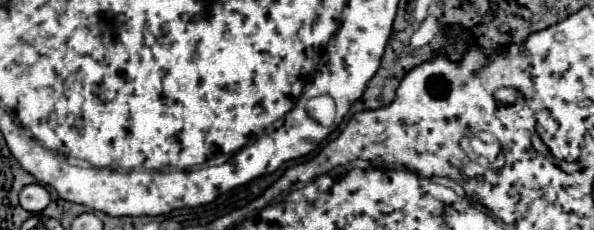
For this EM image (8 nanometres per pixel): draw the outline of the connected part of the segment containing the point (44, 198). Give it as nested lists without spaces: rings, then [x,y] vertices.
[[[30,184],[20,192],[20,204],[28,212],[42,212],[50,204],[50,194],[42,184]]]

